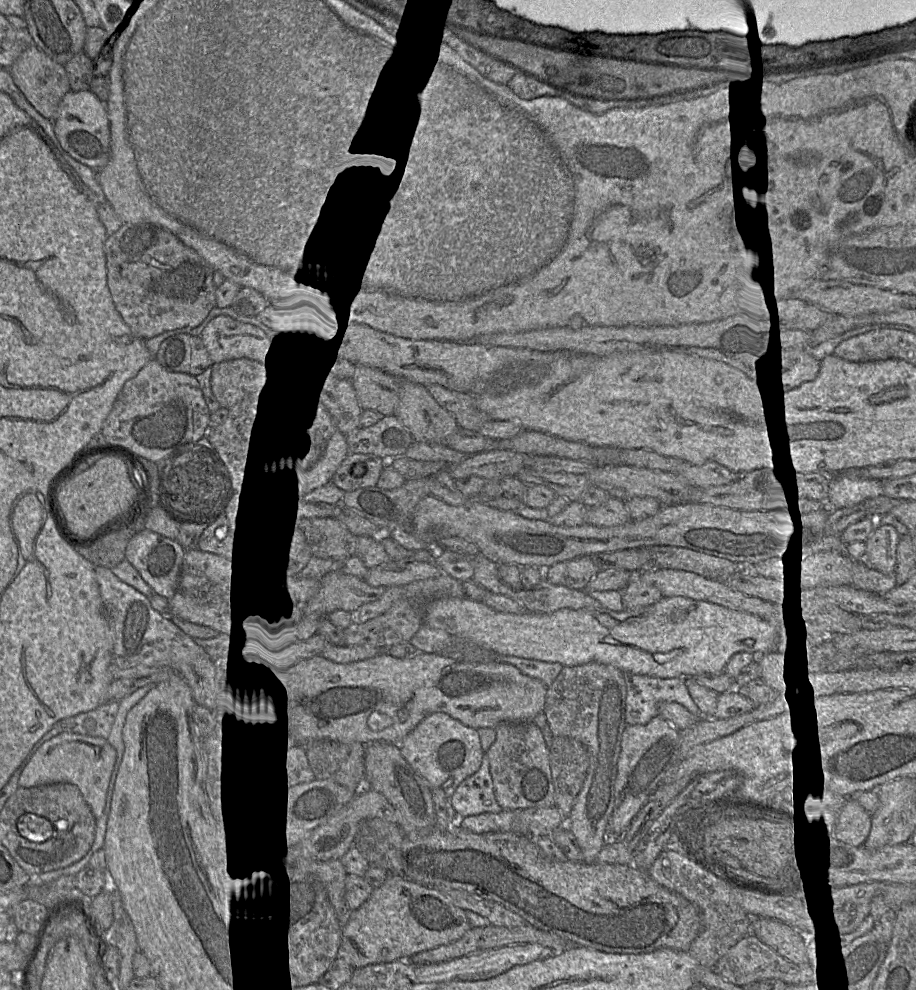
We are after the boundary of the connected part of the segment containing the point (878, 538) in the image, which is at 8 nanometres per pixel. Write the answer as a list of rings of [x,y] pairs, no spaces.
[[[880,524],[866,539],[866,551],[860,561],[884,573],[894,572],[898,564],[897,550],[900,538],[896,527]]]

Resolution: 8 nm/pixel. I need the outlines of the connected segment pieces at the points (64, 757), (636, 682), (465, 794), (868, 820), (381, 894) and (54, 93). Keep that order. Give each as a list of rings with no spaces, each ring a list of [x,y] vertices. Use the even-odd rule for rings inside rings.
[[[62,733],[42,744],[29,759],[19,777],[22,788],[68,783],[76,786],[95,820],[104,812],[107,796],[113,798],[118,769],[113,769],[117,753],[105,738]]]
[[[628,675],[626,678],[625,718],[633,725],[647,724],[658,715],[660,704],[675,702],[682,705],[693,715],[699,715],[698,707],[689,695],[685,684],[685,678],[660,679],[643,675]]]
[[[484,754],[479,770],[466,778],[451,797],[451,804],[459,817],[475,816],[487,812],[500,812],[490,773],[489,760]]]
[[[850,799],[845,806],[841,832],[855,846],[864,845],[872,827],[873,814]]]
[[[389,874],[380,887],[373,888],[370,897],[359,908],[349,911],[341,927],[340,955],[355,969],[369,964],[393,962],[451,944],[470,929],[466,911],[456,906],[445,892],[426,887],[402,875]]]
[[[34,44],[23,51],[8,70],[28,102],[42,116],[55,120],[62,98],[72,89],[64,65],[51,59]]]

